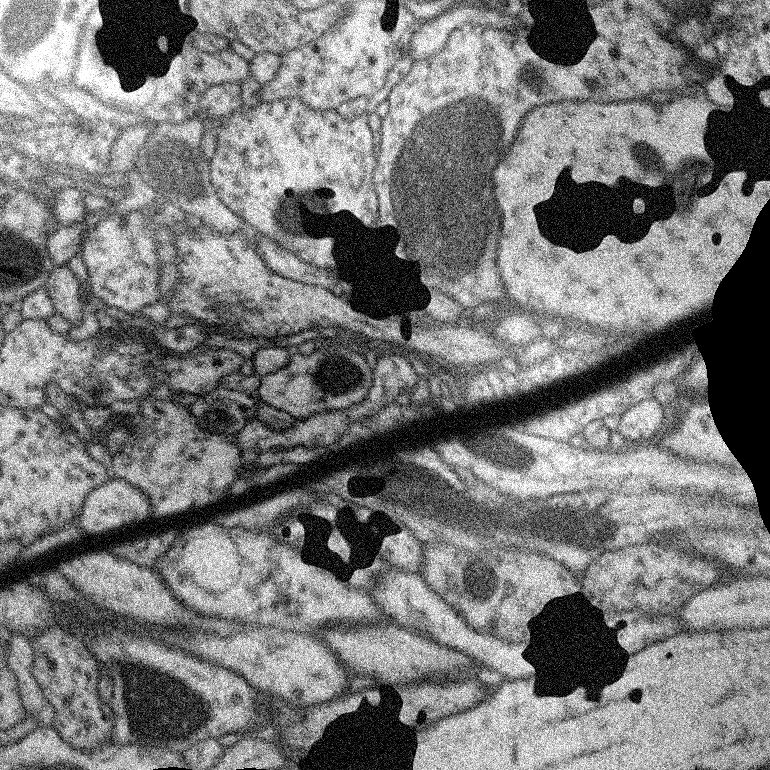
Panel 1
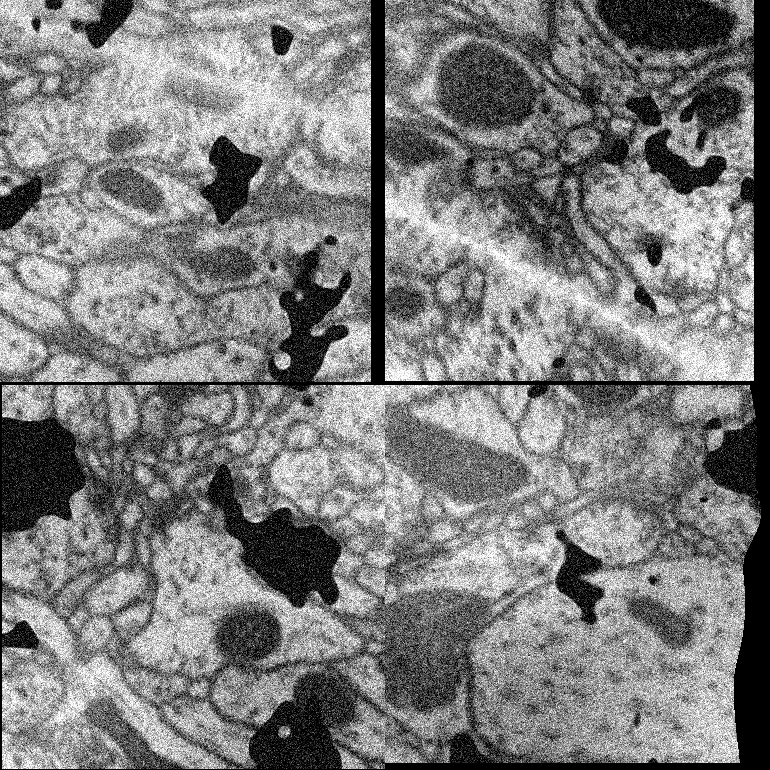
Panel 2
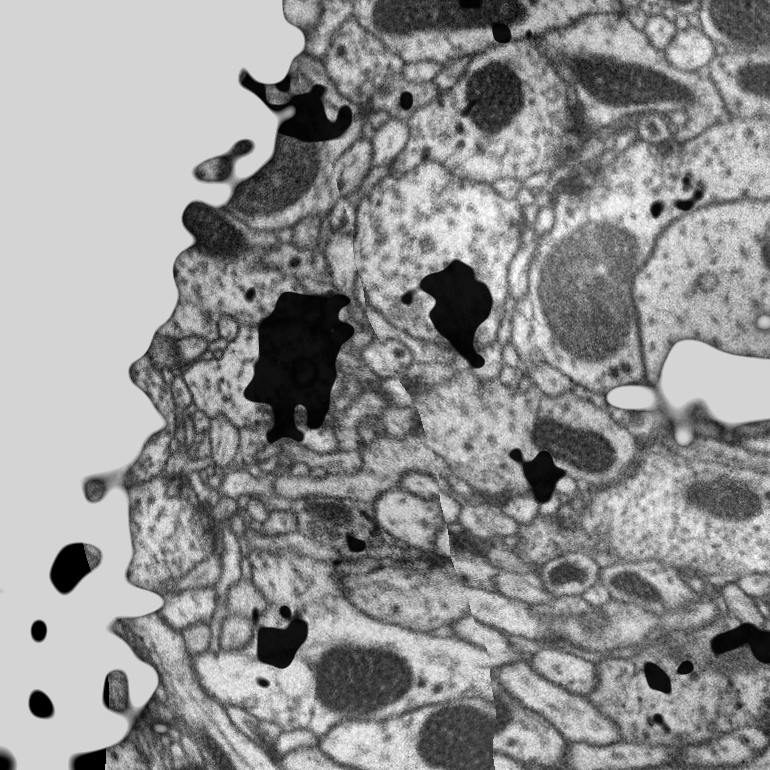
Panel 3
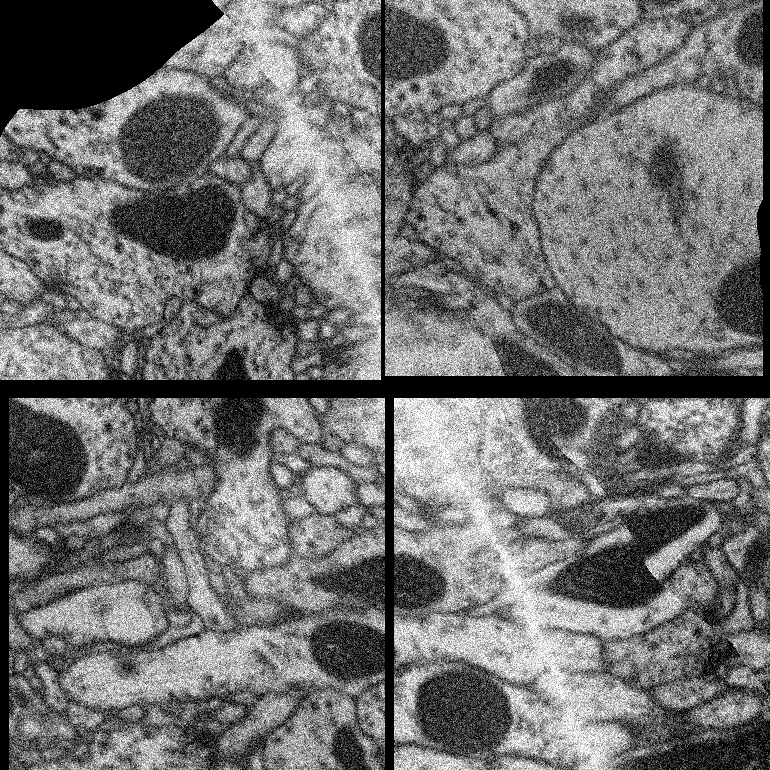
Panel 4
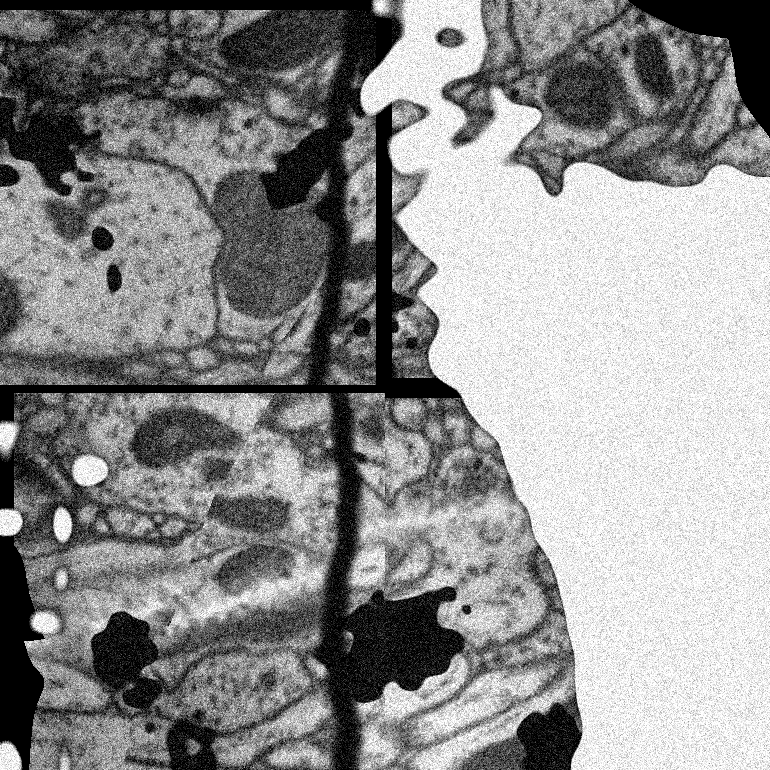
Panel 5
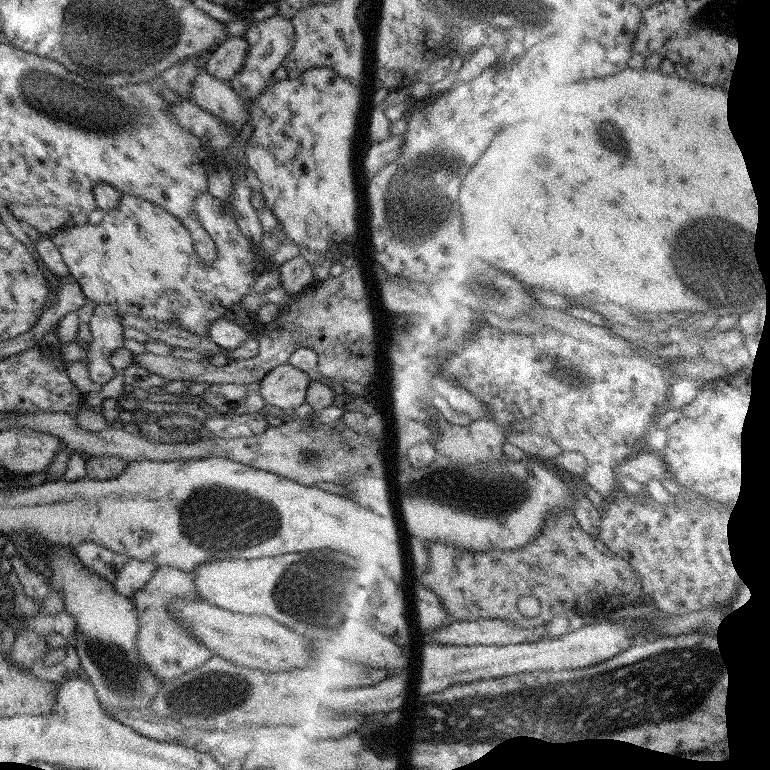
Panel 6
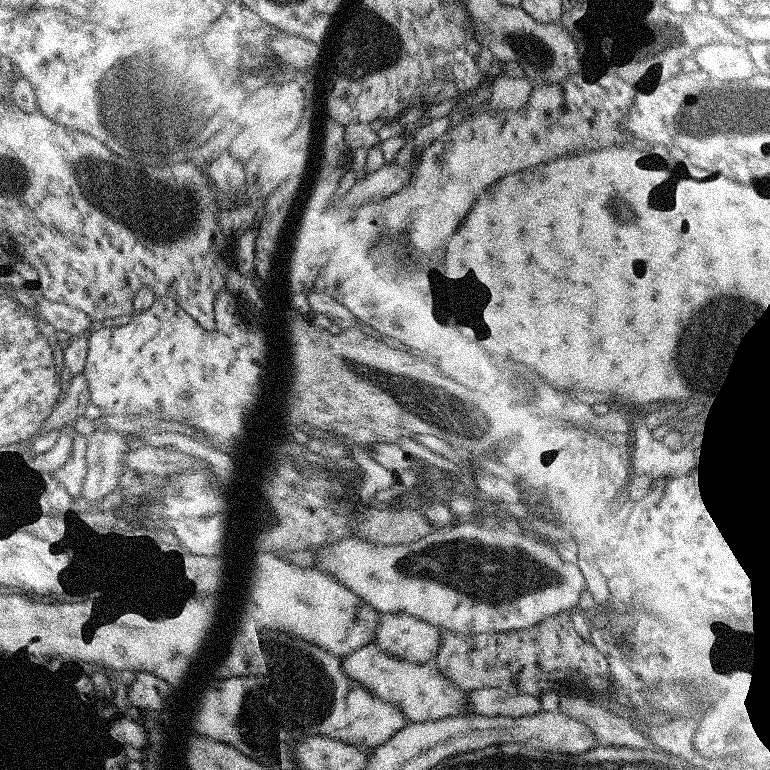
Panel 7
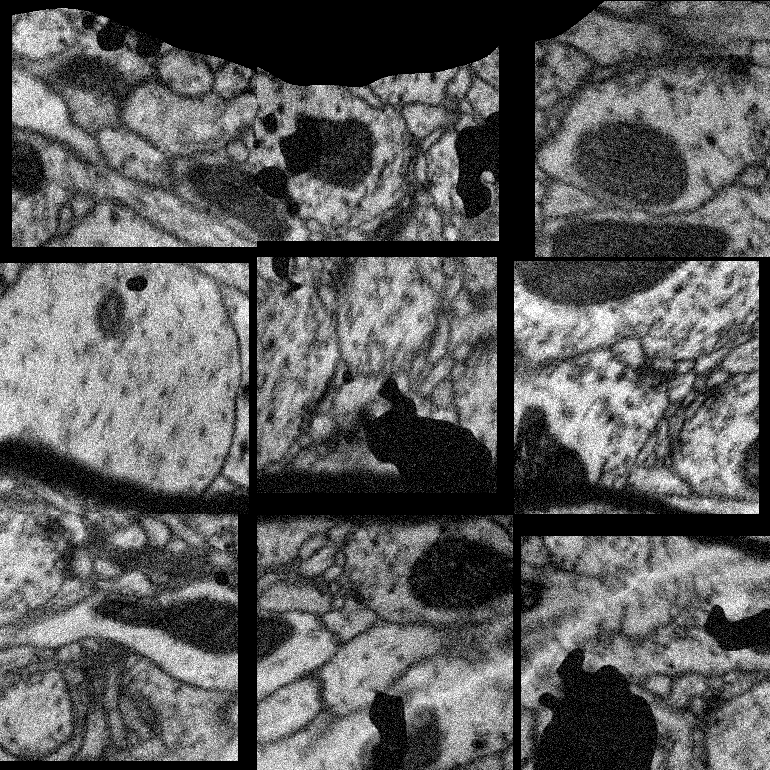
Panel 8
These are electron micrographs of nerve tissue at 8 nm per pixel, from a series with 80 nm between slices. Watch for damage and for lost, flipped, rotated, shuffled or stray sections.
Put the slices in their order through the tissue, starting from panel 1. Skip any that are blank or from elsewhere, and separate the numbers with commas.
1, 5, 2, 3, 6, 7, 4, 8

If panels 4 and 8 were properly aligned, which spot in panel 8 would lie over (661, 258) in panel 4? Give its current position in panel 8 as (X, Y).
(110, 417)

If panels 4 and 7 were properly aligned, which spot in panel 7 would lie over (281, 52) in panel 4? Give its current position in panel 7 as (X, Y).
(290, 94)

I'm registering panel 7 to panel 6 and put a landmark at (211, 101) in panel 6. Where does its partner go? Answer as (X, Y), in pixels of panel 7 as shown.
(229, 193)

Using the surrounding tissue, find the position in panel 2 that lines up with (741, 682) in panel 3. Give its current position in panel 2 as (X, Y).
(227, 292)

